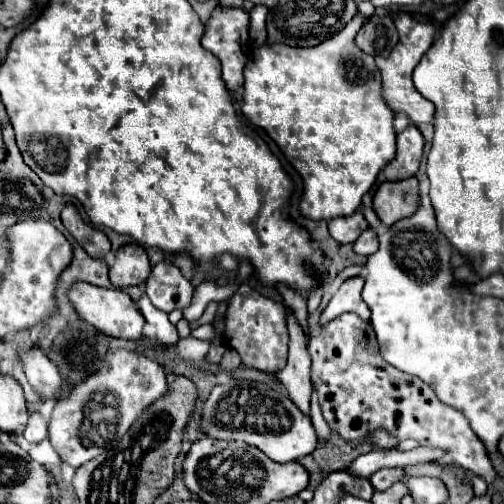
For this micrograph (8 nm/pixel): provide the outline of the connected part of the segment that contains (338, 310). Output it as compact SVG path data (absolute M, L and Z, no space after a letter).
M355 276L355 278L345 280L341 284L341 288L337 290L337 294L333 294L333 298L329 300L327 308L321 312L319 326L325 326L327 322L331 322L333 318L337 318L343 312L355 312L359 318L369 320L371 310L367 306L363 306L361 288L363 288L363 278Z

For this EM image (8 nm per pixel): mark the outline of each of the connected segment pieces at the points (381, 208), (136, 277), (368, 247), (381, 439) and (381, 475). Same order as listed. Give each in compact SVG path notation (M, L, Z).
M407 178L399 182L383 182L373 196L373 210L385 226L411 216L419 206L419 182Z
M127 244L117 250L117 260L109 268L109 280L115 288L137 286L147 280L151 264L147 252L139 244Z
M367 228L367 230L353 242L353 252L355 252L355 254L361 254L361 256L371 256L371 254L375 254L377 248L379 248L379 242L377 242L377 236L373 234L371 228Z
M377 430L375 434L369 436L371 444L379 446L379 448L387 448L387 450L393 450L399 446L399 440L397 438L391 438L391 434L387 434L387 430Z
M385 468L385 470L377 470L377 472L373 472L373 474L369 476L369 482L371 482L373 490L383 492L383 490L391 488L393 482L399 480L401 474L403 474L401 468Z

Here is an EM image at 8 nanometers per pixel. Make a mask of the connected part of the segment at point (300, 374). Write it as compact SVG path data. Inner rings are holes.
M293 312L287 314L287 330L289 330L289 362L283 370L275 372L273 376L277 378L277 382L281 382L283 390L289 394L295 406L303 414L309 414L311 356L307 354L307 340Z

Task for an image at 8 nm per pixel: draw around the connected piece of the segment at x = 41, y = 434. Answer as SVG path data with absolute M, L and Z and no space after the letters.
M39 412L29 414L29 422L27 422L27 428L25 428L23 436L29 442L41 442L43 438L47 438L47 422Z

